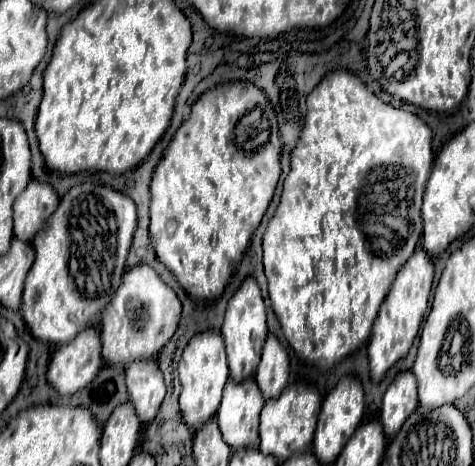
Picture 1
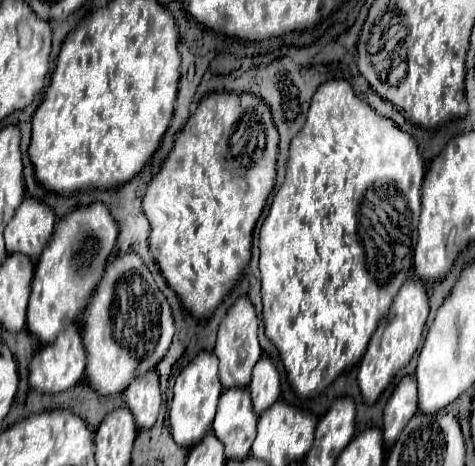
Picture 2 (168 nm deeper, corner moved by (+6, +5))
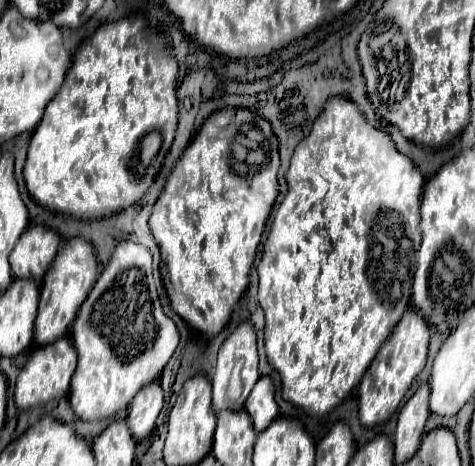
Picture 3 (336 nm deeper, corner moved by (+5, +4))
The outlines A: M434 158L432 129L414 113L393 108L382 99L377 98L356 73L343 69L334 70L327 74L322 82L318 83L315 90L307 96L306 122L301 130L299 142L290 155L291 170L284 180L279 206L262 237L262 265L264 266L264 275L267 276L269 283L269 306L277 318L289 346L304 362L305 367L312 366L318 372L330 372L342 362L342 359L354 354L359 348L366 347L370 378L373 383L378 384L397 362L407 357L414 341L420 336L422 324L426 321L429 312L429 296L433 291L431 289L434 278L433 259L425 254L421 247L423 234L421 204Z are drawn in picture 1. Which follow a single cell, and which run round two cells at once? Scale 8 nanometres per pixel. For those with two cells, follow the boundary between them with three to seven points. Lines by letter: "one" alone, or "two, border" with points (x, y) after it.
A: two, border (420, 247), (398, 269), (392, 280), (372, 324), (366, 347)

